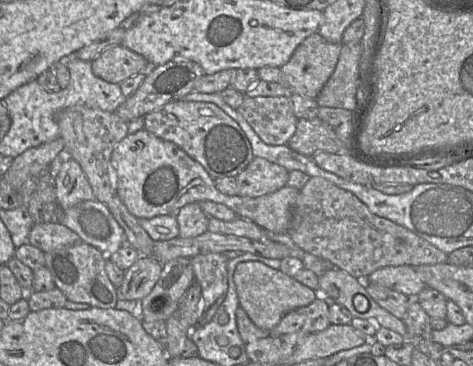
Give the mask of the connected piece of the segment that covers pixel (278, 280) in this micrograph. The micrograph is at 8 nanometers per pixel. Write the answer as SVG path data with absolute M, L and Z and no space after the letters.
M260 261L239 263L234 269L234 284L240 307L251 321L260 329L275 327L282 317L291 310L307 306L321 296L316 290L301 284L295 278L287 276Z

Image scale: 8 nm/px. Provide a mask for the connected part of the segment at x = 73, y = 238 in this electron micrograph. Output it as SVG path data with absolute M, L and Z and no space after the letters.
M55 220L47 223L34 223L28 240L31 245L43 252L82 242L74 231Z

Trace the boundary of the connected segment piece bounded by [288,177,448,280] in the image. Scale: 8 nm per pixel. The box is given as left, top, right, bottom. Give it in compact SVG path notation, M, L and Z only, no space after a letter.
M310 177L292 207L288 234L302 250L329 261L358 280L386 266L447 263L448 254L411 230L373 214L353 193L323 177Z

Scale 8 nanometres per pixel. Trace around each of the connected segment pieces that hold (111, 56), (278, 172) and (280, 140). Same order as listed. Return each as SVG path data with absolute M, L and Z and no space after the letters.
M122 45L106 48L91 61L94 75L118 84L140 72L147 72L149 67L143 56Z
M261 157L252 161L237 176L239 195L259 197L287 185L289 172L282 166Z
M291 95L246 97L237 109L251 125L260 139L268 145L284 145L296 131L297 117L294 114Z

